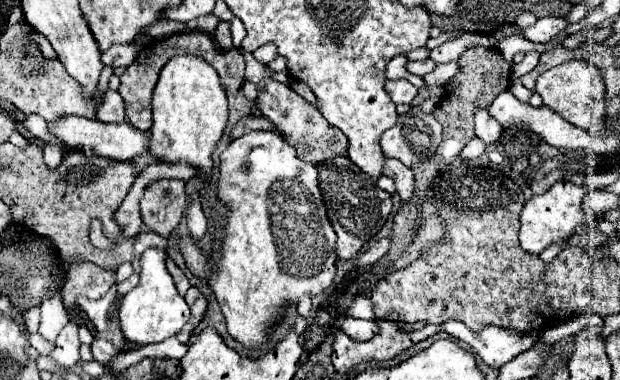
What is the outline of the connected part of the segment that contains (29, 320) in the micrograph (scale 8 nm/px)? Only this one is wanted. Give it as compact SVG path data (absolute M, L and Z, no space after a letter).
M33 307L27 310L23 316L25 316L25 326L27 326L27 330L29 330L29 332L37 332L40 324L40 308Z

